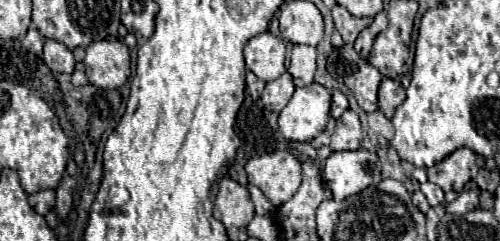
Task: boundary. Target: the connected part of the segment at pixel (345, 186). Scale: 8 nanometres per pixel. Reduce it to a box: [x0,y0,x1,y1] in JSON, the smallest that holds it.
[324,150,380,200]

